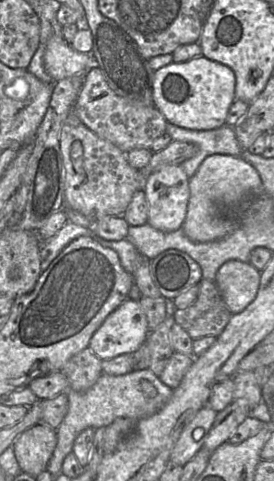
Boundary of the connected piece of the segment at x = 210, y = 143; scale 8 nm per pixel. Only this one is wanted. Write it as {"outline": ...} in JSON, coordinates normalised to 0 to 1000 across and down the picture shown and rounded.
{"outline":[[[609,254],[606,274],[635,293],[701,297],[719,306],[719,318],[657,341],[690,372],[759,324],[777,320],[880,324],[887,316],[854,264],[836,260],[777,270],[697,270]]]}

